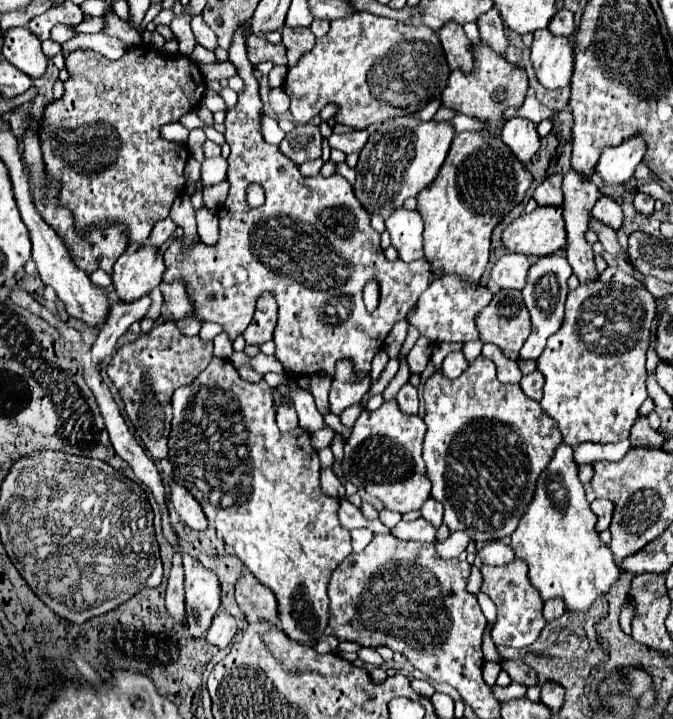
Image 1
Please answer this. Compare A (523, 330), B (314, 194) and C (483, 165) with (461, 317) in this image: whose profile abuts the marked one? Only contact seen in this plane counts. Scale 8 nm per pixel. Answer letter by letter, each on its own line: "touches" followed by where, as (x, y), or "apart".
A: touches (478, 315)
B: touches (418, 297)
C: touches (462, 278)

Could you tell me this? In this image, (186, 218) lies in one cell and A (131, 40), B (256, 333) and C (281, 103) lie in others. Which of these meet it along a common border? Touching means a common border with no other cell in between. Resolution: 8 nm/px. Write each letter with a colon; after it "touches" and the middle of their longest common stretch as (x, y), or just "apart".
A: apart
B: apart
C: apart

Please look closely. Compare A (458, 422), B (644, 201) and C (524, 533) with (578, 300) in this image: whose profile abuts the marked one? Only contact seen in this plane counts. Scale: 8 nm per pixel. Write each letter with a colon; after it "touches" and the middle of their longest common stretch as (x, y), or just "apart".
A: touches (552, 419)
B: apart
C: touches (568, 444)

